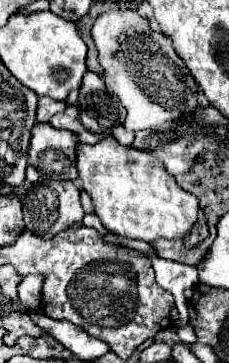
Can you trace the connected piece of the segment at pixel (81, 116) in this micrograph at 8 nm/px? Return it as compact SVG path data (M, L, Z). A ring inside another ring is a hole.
M86 72L82 78L82 86L80 86L80 94L78 94L76 104L68 106L64 112L54 114L50 118L50 124L54 128L68 130L68 132L76 134L82 144L96 144L106 136L114 136L122 146L130 146L134 140L134 132L128 132L124 128L124 116L126 116L126 110L120 104L118 96L106 90L106 84L98 74Z

